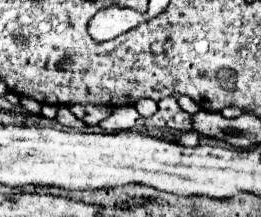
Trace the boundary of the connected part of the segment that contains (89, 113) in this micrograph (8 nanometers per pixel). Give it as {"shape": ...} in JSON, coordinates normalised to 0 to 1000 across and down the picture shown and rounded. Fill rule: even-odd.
{"shape":[[[257,479],[257,498],[333,581],[379,581],[379,562],[395,562],[433,525],[425,488],[387,488],[387,479]]]}

